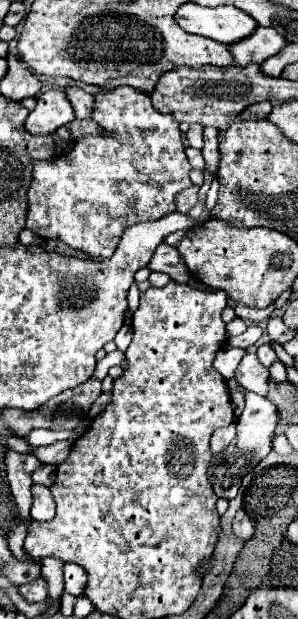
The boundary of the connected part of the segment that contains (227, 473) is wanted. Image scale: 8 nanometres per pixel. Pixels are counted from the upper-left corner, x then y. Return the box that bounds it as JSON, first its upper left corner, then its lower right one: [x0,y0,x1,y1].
[208,391,282,499]

